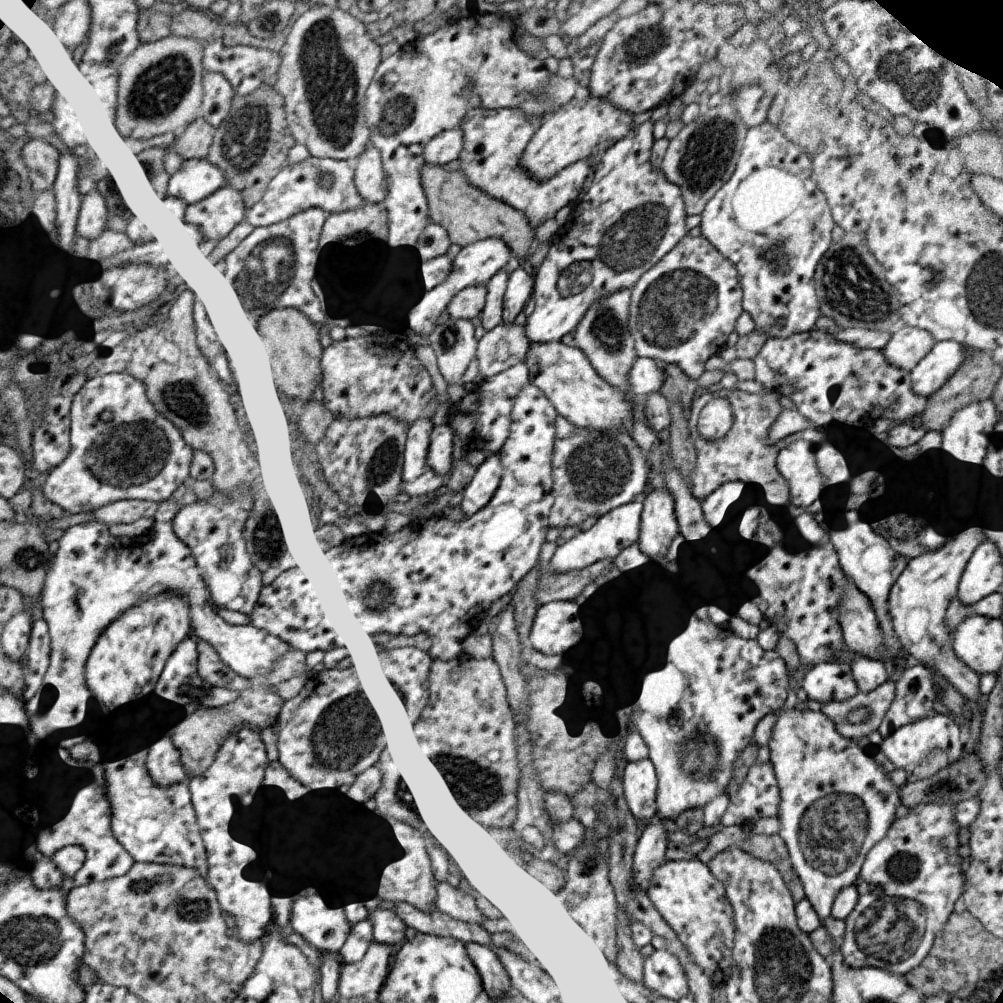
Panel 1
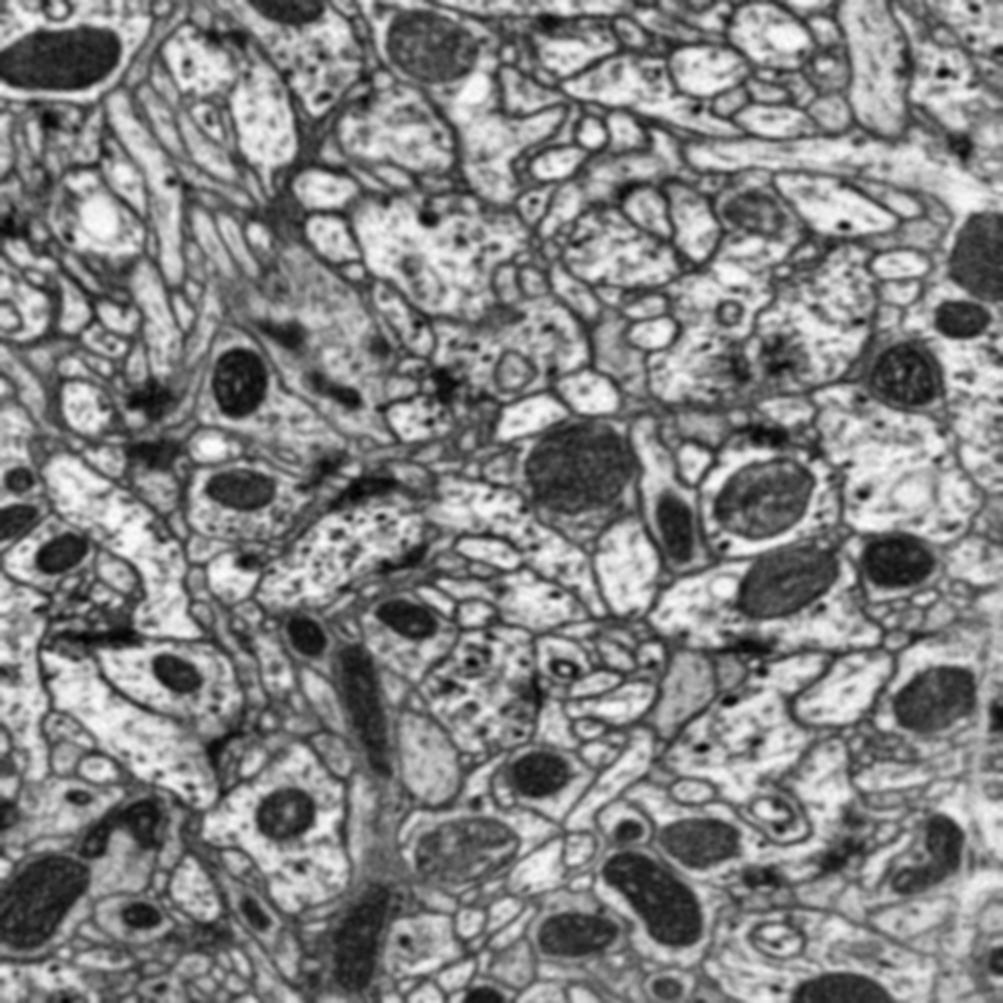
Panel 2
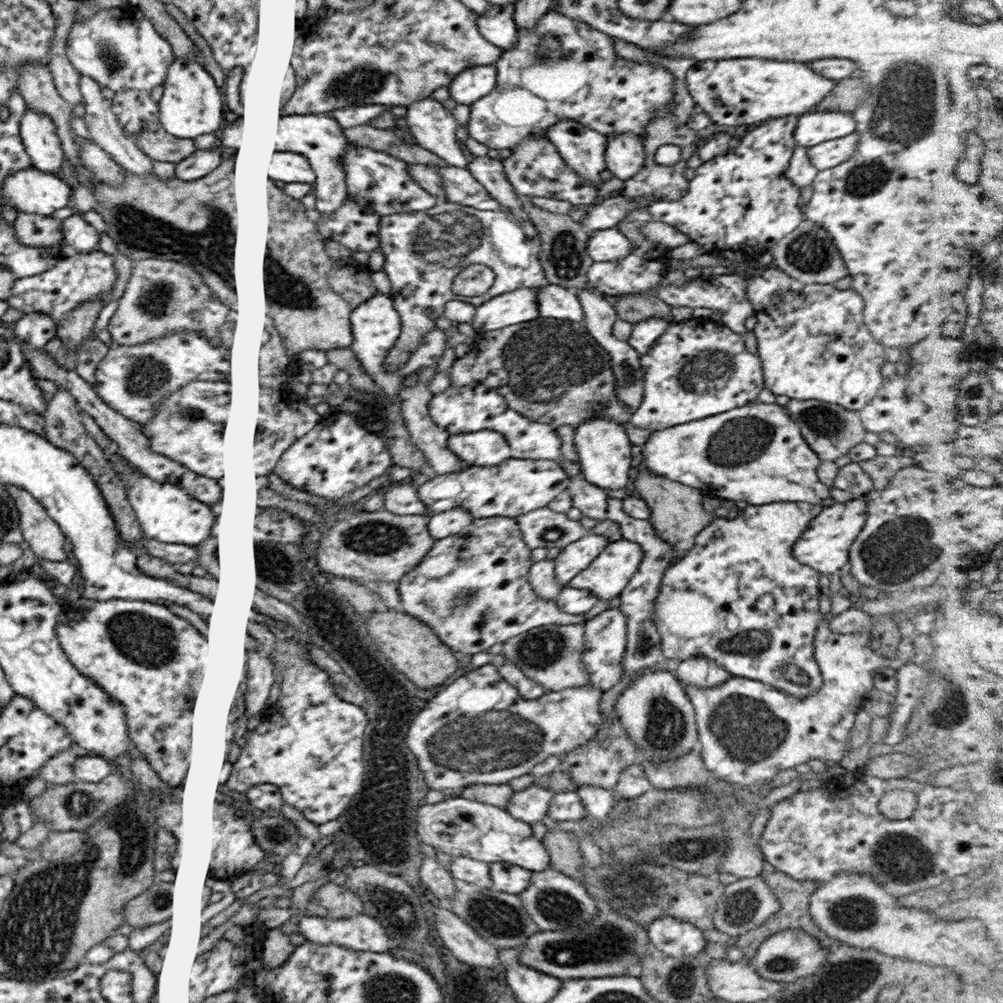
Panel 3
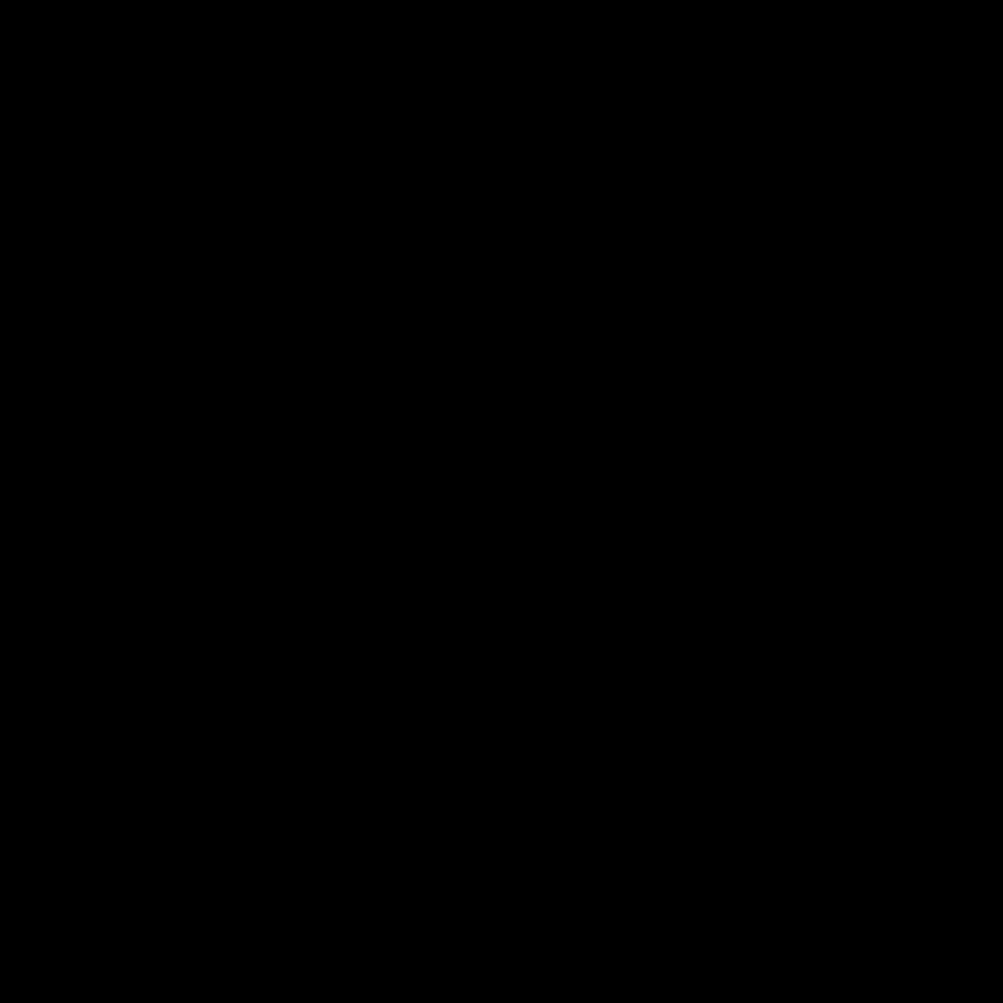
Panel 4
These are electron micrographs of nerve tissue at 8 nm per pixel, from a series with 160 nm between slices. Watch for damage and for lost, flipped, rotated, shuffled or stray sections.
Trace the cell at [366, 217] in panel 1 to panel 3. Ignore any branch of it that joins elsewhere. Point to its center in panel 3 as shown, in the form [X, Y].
[552, 655]

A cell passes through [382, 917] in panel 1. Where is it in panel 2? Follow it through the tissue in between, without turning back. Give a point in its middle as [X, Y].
[121, 320]

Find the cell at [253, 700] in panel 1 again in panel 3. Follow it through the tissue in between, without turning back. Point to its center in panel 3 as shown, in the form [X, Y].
[43, 535]

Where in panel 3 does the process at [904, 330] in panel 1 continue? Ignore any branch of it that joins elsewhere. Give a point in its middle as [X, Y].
[827, 156]

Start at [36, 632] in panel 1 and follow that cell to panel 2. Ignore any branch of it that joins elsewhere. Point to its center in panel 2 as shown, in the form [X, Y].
[59, 728]

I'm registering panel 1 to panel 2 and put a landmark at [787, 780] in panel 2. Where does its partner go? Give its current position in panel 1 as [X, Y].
[501, 96]

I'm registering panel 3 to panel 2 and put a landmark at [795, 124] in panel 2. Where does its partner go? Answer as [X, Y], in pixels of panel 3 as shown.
[708, 2]

